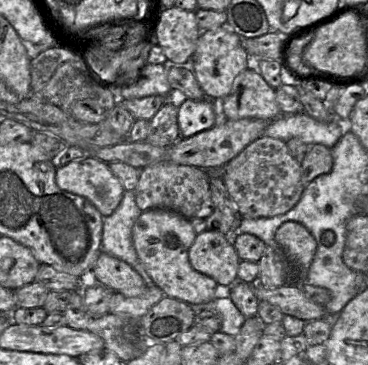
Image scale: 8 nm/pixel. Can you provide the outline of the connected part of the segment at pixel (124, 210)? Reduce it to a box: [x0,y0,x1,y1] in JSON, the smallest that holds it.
[101,190,155,287]

